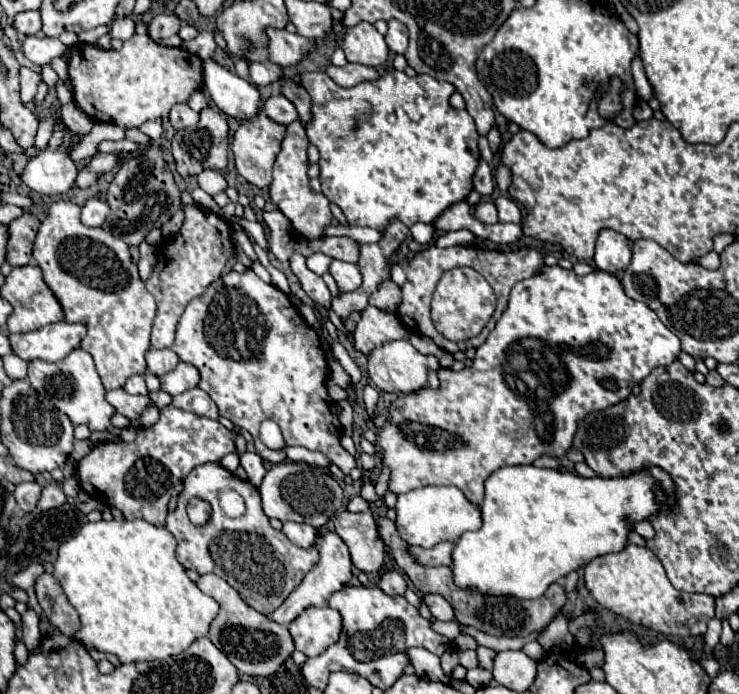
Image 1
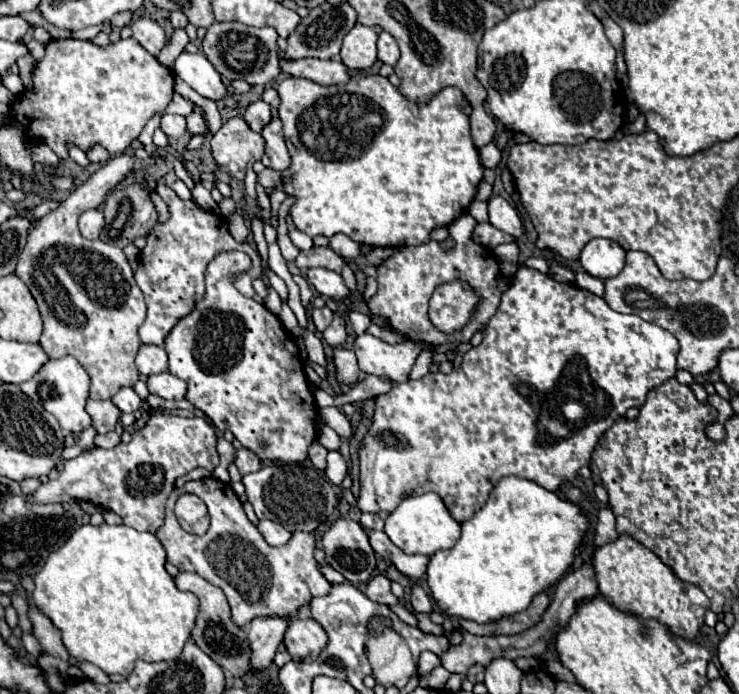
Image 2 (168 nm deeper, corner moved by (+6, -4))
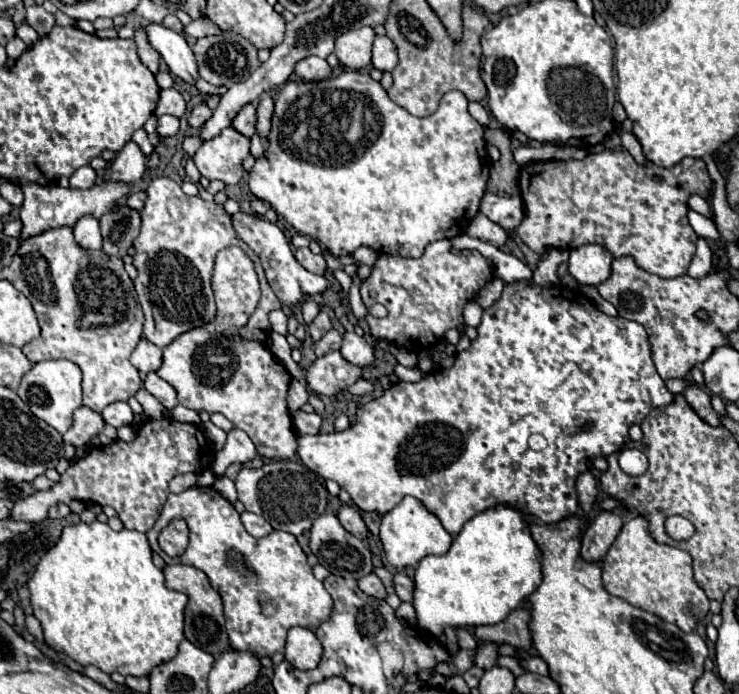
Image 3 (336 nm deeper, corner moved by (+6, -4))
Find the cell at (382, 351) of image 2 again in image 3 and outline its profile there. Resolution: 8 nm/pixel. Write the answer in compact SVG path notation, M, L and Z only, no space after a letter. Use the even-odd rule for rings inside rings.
M344 332L342 334L342 348L340 348L340 352L342 352L342 356L348 360L348 362L352 362L352 364L356 364L356 366L360 366L360 368L364 368L364 366L374 366L376 364L376 358L374 358L374 346L370 346L368 342L366 342L366 338L364 336L358 336L356 332Z

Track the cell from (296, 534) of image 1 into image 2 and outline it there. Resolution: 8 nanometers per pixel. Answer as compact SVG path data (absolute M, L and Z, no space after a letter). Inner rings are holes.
M260 520L256 528L260 530L262 538L264 538L270 546L282 546L282 544L286 544L286 542L290 540L290 536L292 536L284 526L280 526L280 524L276 524L276 522L270 522L270 520Z

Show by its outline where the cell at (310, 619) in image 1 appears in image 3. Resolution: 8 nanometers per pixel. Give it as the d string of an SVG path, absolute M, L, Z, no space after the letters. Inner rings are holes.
M290 628L286 638L286 660L298 670L314 670L322 660L322 642L308 628Z

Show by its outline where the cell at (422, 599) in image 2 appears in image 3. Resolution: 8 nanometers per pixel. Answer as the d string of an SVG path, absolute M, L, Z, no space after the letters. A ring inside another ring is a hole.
M394 574L394 584L396 584L396 594L404 602L412 602L414 598L414 580L408 578L406 574Z

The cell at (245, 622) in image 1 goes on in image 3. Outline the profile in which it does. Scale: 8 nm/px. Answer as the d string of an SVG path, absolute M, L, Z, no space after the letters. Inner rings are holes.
M170 564L170 566L164 568L164 576L166 576L166 588L182 592L182 594L188 596L186 620L184 620L184 624L186 624L184 626L186 640L190 640L194 646L198 646L204 652L210 652L214 658L218 658L230 646L230 638L228 638L226 628L224 628L224 614L222 614L222 598L220 598L220 594L210 586L208 576L202 570L194 568L194 566Z

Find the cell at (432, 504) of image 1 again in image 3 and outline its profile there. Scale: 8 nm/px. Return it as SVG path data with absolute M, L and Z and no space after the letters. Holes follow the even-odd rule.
M406 496L394 510L382 516L380 540L384 546L386 560L396 568L416 568L418 562L428 554L446 554L452 546L452 534L442 526L442 522L416 498Z

